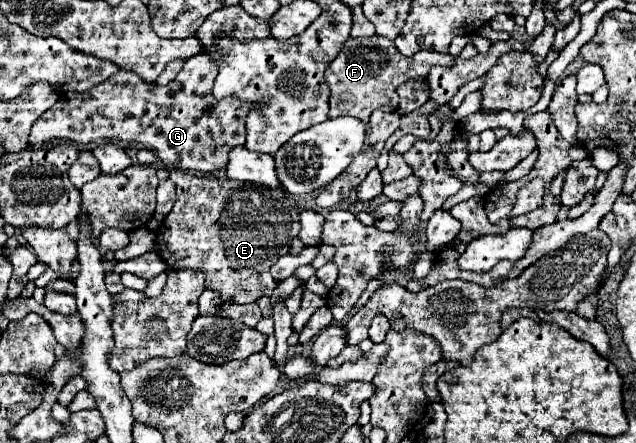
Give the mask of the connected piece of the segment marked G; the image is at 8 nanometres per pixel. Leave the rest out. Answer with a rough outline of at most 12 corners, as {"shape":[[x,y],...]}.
{"shape":[[216,65],[166,87],[118,71],[64,95],[28,143],[136,141],[168,169],[222,171],[252,105]]}

